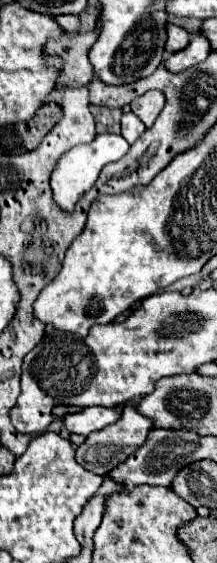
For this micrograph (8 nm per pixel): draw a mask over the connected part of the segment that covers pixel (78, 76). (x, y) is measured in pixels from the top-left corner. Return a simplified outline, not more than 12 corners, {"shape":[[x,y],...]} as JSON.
{"shape":[[98,30],[48,40],[46,56],[64,60],[56,88],[88,86],[88,50]]}

